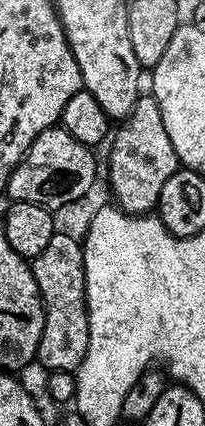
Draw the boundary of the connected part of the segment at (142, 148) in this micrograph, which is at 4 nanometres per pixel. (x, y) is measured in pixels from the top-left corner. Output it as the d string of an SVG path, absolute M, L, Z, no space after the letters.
M150 94L141 95L134 110L115 129L111 137L112 149L108 152L108 184L112 187L111 199L117 208L132 216L151 213L162 194L162 186L170 174L181 167L176 157L170 134L166 134L166 122L162 122L162 110Z

